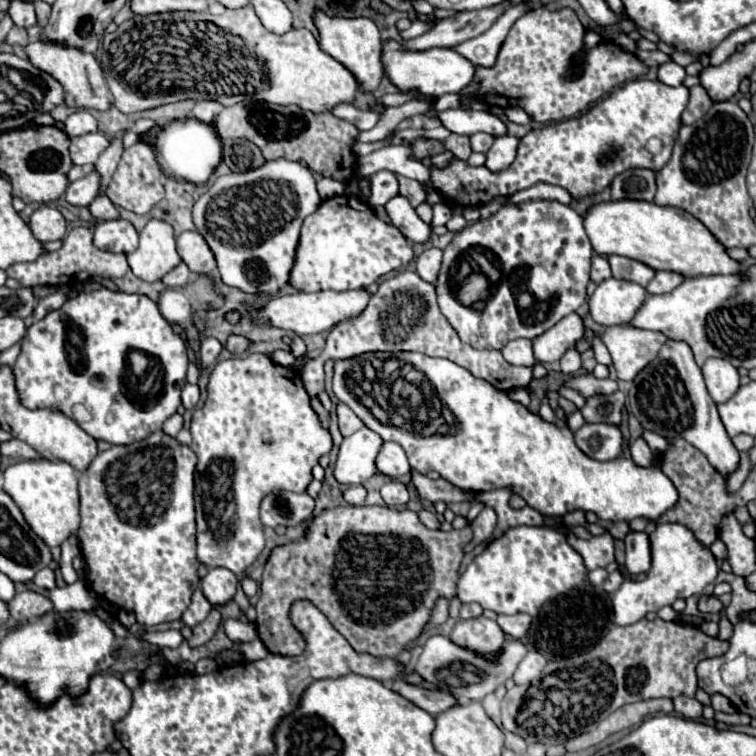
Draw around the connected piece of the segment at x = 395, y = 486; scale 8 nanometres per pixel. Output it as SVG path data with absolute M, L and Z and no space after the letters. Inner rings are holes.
M391 480L381 488L381 496L387 502L387 506L407 506L407 502L411 500L409 490L405 484L401 484L399 480Z

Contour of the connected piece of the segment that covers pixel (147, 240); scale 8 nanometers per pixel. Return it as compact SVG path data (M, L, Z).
M149 220L139 234L139 246L127 254L133 274L145 282L159 282L169 270L181 264L175 250L173 228L161 220Z

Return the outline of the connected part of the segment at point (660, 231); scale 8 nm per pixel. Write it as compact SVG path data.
M641 200L603 202L603 204L597 204L595 208L591 208L583 220L585 220L585 230L593 244L593 250L601 256L611 256L611 254L627 256L627 258L647 264L653 270L671 270L685 278L717 276L717 274L721 274L721 276L737 274L737 276L745 278L745 268L727 254L727 248L695 216L691 216L689 212L685 212L681 208L671 208L671 206L663 208L663 206L657 206L655 202L641 202Z

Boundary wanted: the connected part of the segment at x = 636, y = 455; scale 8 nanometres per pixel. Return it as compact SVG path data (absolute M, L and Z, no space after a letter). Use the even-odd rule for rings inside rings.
M637 438L631 444L631 458L637 466L653 466L653 462L655 462L655 454L651 452L651 448L647 446L647 442L643 438Z

